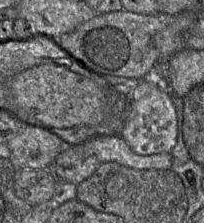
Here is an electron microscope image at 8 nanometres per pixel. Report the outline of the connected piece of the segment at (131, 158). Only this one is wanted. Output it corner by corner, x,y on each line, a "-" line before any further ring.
98,136
95,138
91,138
82,144
66,147
72,147
72,149
77,152
83,152
84,154
94,155
101,163
115,162
120,165
126,166
128,168
133,168
136,170
168,170
171,168
172,165
171,153
139,155
128,146
126,141
123,140
121,136

